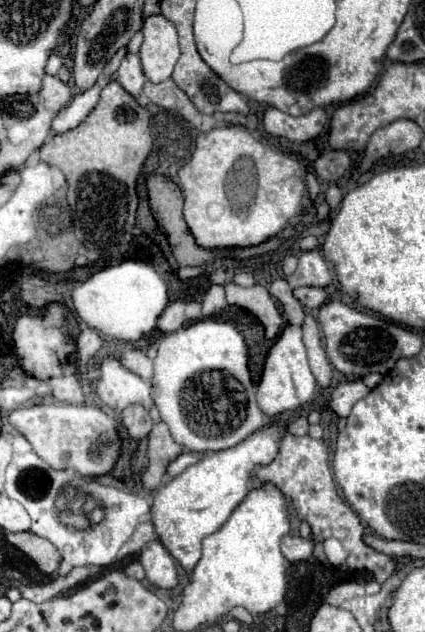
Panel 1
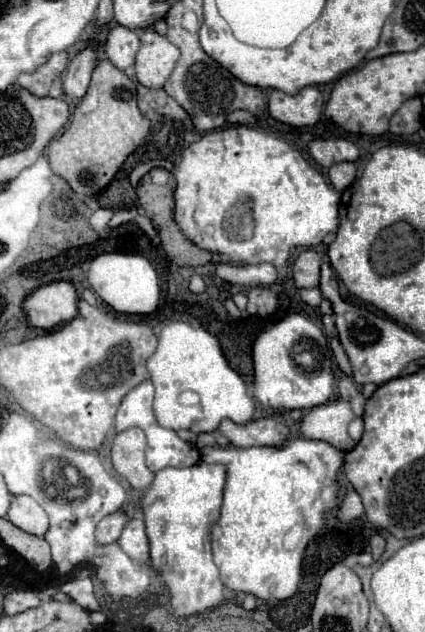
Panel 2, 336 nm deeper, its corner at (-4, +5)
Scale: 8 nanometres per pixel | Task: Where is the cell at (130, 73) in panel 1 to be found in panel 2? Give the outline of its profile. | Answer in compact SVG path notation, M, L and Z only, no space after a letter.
M115 25L109 31L105 53L115 67L121 67L125 71L129 65L133 65L137 51L139 51L139 35L135 31L131 33L131 29L123 25Z

